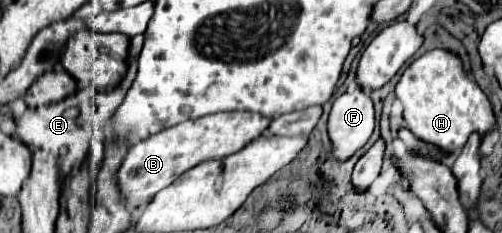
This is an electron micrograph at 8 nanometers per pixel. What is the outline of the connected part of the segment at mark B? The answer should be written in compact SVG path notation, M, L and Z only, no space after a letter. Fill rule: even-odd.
M240 110L238 112L218 112L218 114L204 116L204 118L180 122L172 128L164 128L156 136L148 136L148 140L140 140L140 144L134 144L128 150L116 174L126 206L128 208L146 206L154 198L156 192L170 186L180 174L184 174L186 170L194 168L196 164L204 160L212 160L218 156L228 156L228 154L238 152L248 142L262 136L262 132L268 130L270 122L272 118L256 116L254 112L240 112Z

